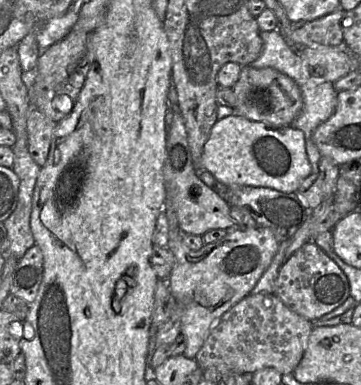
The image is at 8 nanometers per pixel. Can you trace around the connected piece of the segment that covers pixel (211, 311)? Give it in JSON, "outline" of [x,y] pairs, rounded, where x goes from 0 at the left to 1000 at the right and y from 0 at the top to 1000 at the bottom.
{"outline":[[[712,587],[693,595],[651,592],[620,597],[629,597],[632,605],[615,623],[576,636],[568,634],[551,649],[529,649],[510,634],[507,608],[512,605],[501,597],[468,597],[465,605],[463,642],[485,670],[482,696],[468,719],[468,745],[482,774],[485,816],[499,823],[501,868],[515,886],[507,922],[524,932],[540,932],[612,821],[693,764],[773,647],[776,631],[745,592]]]}

